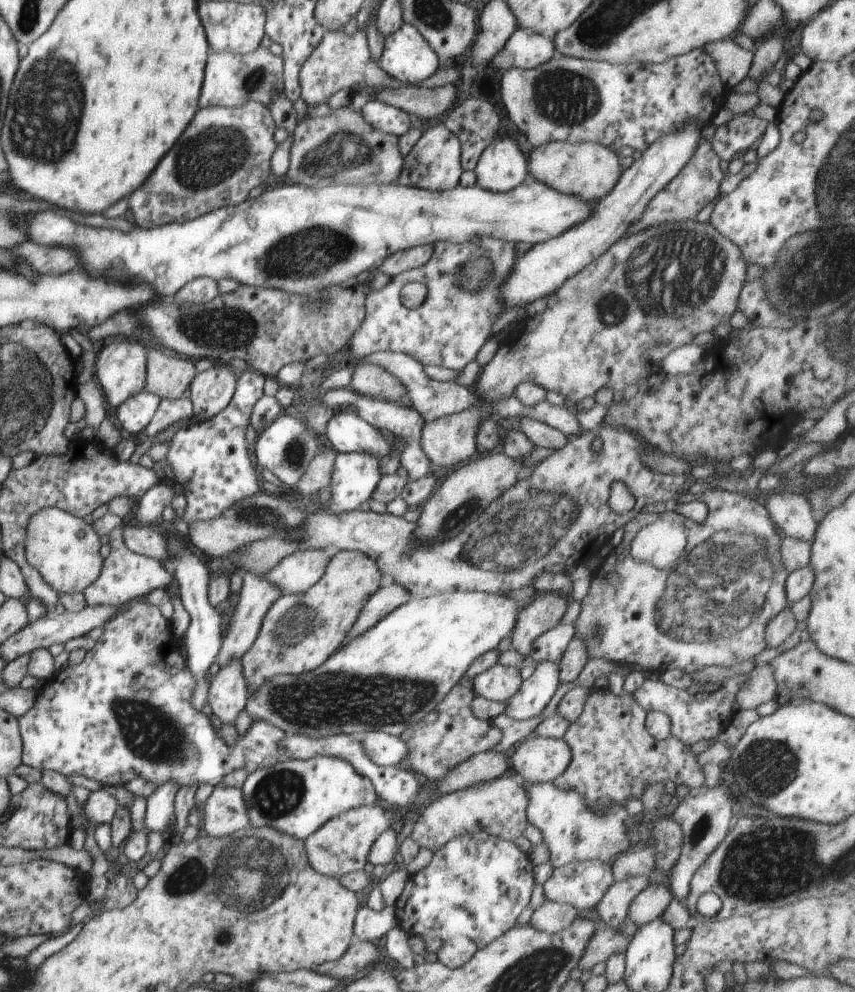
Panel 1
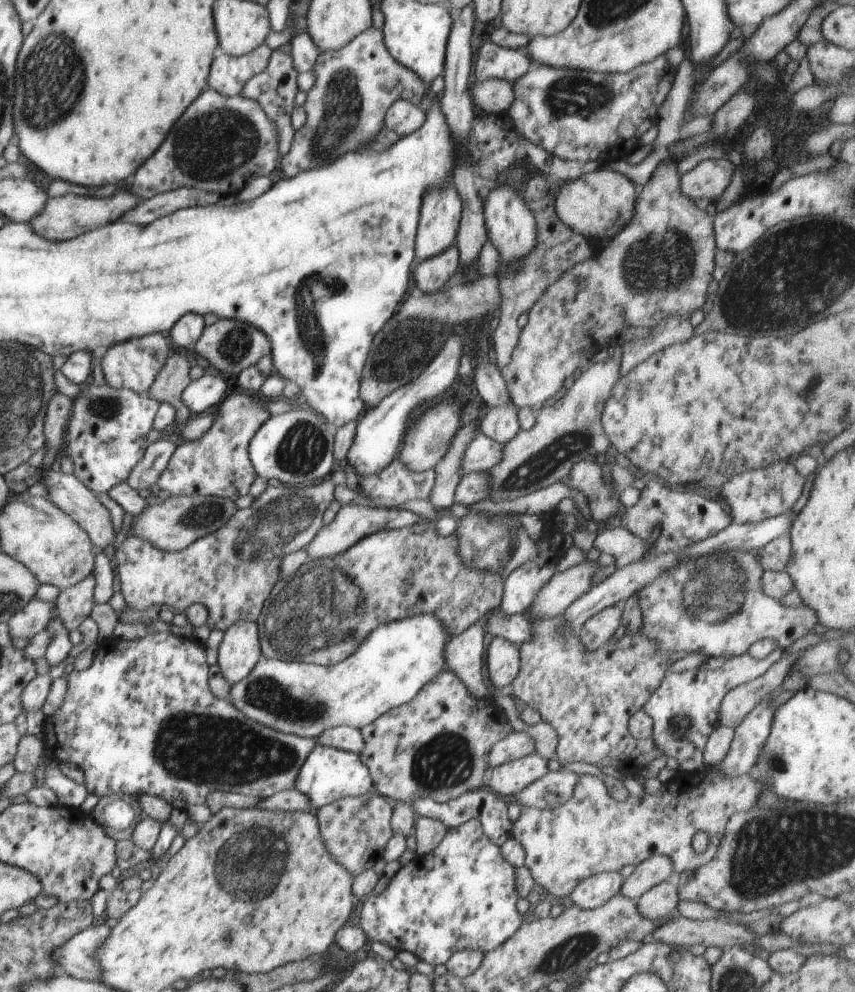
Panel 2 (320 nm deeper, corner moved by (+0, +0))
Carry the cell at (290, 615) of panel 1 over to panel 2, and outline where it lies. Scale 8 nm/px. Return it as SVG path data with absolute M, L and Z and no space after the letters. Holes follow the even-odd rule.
M422 520L421 523L414 526L406 526L406 528L382 530L381 532L372 534L360 540L358 544L354 544L352 548L348 548L346 552L338 554L330 558L320 558L318 560L309 560L303 567L292 575L290 578L281 578L272 590L270 597L266 600L262 614L257 620L257 628L259 633L259 642L263 657L268 659L281 659L284 661L299 661L314 665L334 665L339 661L345 660L358 650L358 646L366 640L366 636L380 624L386 622L402 620L408 616L418 616L424 612L433 613L438 620L442 620L442 624L446 624L446 628L450 628L450 636L462 634L470 626L479 622L490 612L499 608L504 594L505 576L499 572L484 572L478 568L468 568L458 554L458 536L456 533L450 536L440 536L436 532L435 522Z

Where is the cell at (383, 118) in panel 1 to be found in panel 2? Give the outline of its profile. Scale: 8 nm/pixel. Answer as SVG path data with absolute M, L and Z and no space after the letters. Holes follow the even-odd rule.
M396 100L386 112L385 127L400 137L417 132L426 122L426 112L419 107L410 100Z

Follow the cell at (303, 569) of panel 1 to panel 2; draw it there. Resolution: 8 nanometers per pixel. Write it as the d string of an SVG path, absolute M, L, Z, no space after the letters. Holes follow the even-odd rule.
M348 504L342 506L336 518L328 524L328 526L322 526L314 539L308 547L309 560L318 560L320 558L330 558L338 556L342 552L346 552L348 548L352 548L354 544L358 544L360 540L371 536L372 534L381 532L382 530L393 530L406 528L406 526L414 526L414 524L421 523L423 518L420 515L414 514L414 512L401 510L397 507L374 507L360 506L360 504Z

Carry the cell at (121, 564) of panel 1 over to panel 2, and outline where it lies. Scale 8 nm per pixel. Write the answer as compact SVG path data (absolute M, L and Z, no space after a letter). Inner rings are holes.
M322 480L320 484L290 486L271 483L254 499L253 504L238 512L216 532L199 538L182 551L164 551L150 544L150 540L130 534L120 546L116 546L116 562L121 593L127 608L140 612L150 607L169 608L175 613L186 611L192 604L204 604L208 608L208 628L225 632L240 621L257 623L266 600L280 578L280 564L288 553L306 549L323 526L323 515L334 499L335 484Z

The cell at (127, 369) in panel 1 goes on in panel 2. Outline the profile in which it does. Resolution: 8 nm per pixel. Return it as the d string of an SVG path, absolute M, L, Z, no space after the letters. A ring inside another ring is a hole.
M150 334L144 338L134 338L130 342L118 344L110 348L101 359L102 374L105 382L114 389L128 389L130 391L147 394L152 382L156 380L160 368L164 368L164 362L169 355L173 354L175 347L170 339L162 334Z

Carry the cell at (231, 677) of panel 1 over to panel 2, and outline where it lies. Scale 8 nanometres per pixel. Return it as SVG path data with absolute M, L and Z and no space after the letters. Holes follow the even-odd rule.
M240 621L225 631L217 664L226 681L234 686L246 679L262 657L257 624Z

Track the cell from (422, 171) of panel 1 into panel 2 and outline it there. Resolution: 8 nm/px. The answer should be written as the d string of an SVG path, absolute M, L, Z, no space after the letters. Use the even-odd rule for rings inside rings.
M452 182L444 190L426 192L422 212L420 212L422 216L419 217L419 226L415 237L416 262L429 260L432 256L451 248L457 238L462 208L462 198L456 194Z

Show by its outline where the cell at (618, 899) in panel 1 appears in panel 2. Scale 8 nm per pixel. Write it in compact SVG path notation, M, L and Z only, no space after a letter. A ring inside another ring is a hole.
M652 855L641 864L636 865L632 874L624 880L620 894L624 898L636 902L642 894L662 882L675 877L674 864L670 858L662 855Z

